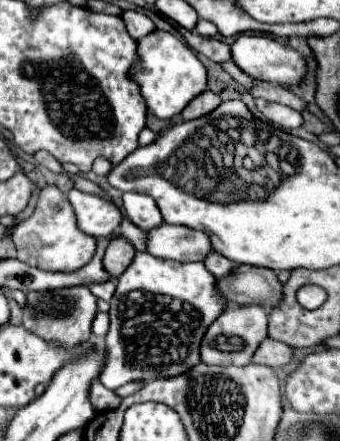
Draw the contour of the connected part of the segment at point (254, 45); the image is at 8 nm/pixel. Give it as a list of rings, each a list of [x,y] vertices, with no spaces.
[[[239,35],[237,41],[231,45],[233,51],[233,61],[251,77],[251,79],[261,79],[269,83],[277,83],[283,87],[293,87],[301,85],[307,73],[307,61],[301,53],[295,49],[279,43],[277,39],[265,37],[265,35]]]

